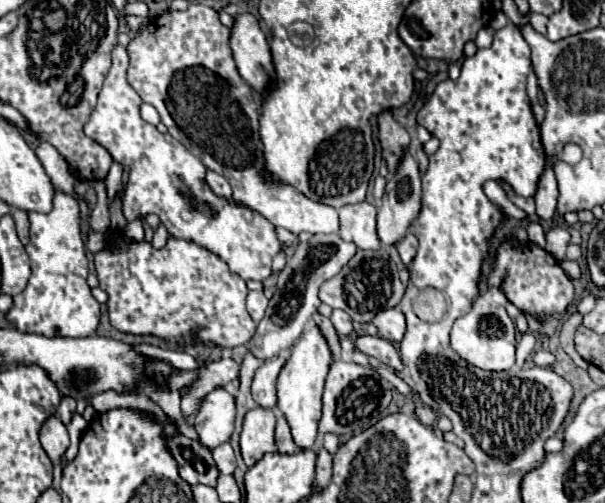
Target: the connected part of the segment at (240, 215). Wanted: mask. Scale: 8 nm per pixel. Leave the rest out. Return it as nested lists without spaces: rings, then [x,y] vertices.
[[[118,45],[112,55],[110,73],[104,79],[104,87],[98,95],[98,105],[90,113],[84,133],[100,143],[114,161],[128,165],[130,175],[126,189],[122,191],[122,211],[126,221],[144,219],[148,213],[156,213],[168,235],[174,239],[194,241],[196,245],[216,253],[230,271],[244,281],[264,281],[272,275],[272,259],[282,249],[274,225],[260,213],[226,201],[214,195],[206,183],[206,167],[170,133],[160,133],[154,125],[140,117],[140,95],[126,81],[128,55],[126,47]]]

